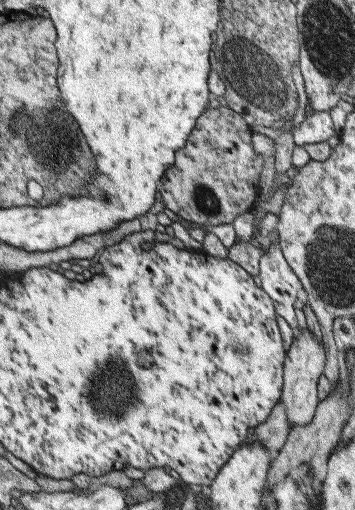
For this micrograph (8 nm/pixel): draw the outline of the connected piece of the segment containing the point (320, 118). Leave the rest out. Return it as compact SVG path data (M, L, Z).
M308 109L305 114L305 121L301 123L294 133L294 143L297 146L304 144L315 144L316 142L325 142L331 136L337 134L334 122L327 112L317 113L315 110Z

